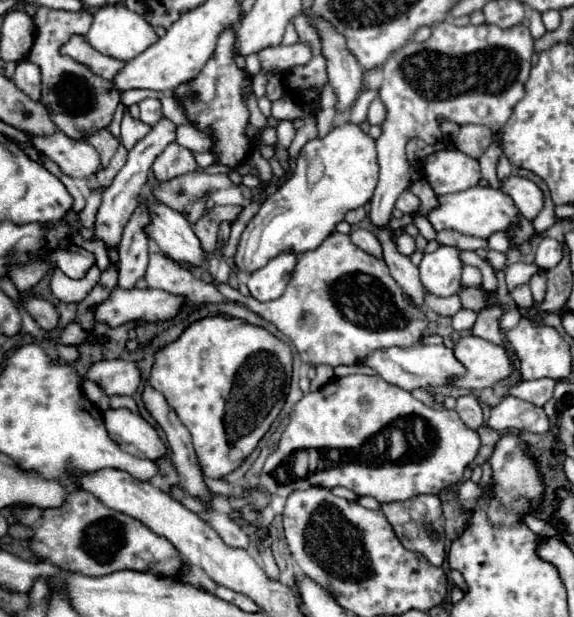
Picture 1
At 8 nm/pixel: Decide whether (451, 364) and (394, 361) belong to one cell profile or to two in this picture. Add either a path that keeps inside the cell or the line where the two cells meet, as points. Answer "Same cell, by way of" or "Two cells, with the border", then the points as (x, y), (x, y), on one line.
Same cell, by way of (422, 361)

